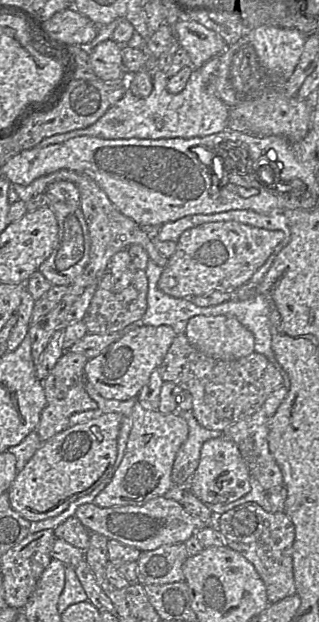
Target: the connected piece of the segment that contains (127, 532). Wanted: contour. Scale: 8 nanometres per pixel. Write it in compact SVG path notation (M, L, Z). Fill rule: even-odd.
M156 496L141 505L99 507L93 502L85 503L77 508L75 516L91 533L118 540L141 552L155 550L163 545L185 543L207 525L215 526L189 514L180 502L164 496Z

